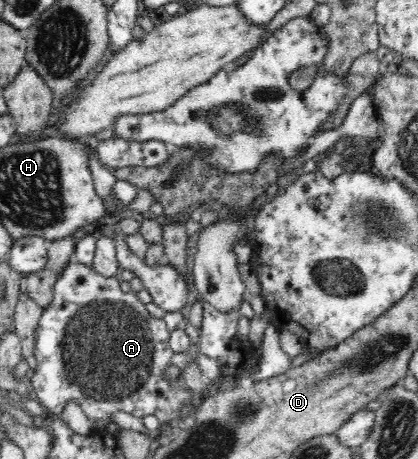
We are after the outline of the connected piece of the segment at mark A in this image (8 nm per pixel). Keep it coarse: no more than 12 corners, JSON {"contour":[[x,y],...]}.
{"contour":[[69,262],[35,332],[32,385],[60,414],[177,423],[165,321]]}

